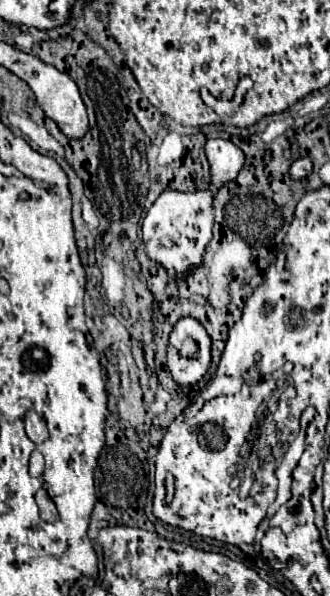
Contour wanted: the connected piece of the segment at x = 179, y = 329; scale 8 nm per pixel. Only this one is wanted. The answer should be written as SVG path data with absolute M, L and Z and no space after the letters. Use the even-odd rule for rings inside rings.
M195 317L175 323L167 345L167 367L173 379L185 387L197 383L211 365L211 339Z

